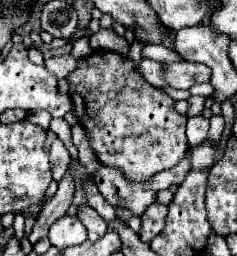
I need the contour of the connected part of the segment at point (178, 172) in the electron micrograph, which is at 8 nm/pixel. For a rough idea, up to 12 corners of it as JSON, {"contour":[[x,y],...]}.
{"contour":[[191,157],[135,183],[99,165],[93,181],[109,205],[143,217],[161,189],[177,187]]}

